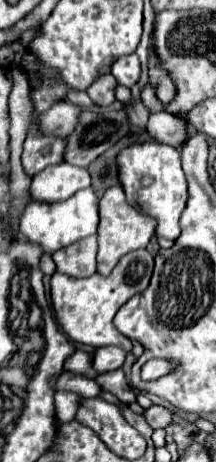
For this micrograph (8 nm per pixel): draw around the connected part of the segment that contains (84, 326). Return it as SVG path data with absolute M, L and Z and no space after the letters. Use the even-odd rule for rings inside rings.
M135 250L125 254L109 276L93 274L89 278L71 278L67 274L55 272L51 278L51 302L57 312L59 326L73 342L89 344L95 348L115 344L125 352L131 352L133 348L131 340L115 328L113 316L117 314L123 302L127 302L131 296L149 286L151 274L153 274L153 256L147 250Z

